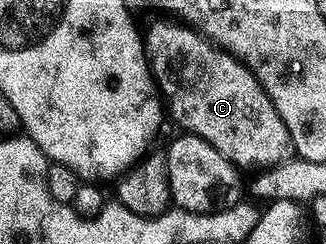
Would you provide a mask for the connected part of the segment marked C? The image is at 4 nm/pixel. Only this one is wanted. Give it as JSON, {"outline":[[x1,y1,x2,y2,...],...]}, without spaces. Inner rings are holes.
{"outline":[[170,19,152,21,150,29,144,32,150,74,168,109,169,119,171,116,183,133,204,138,208,146,220,150,220,154,239,169,273,169,275,165,270,160,242,160,238,164,242,152,234,152,234,148,238,148,238,124,250,124,254,136,258,136,258,124,262,124,262,128,278,124,278,132,286,129,260,82,236,57,207,40,201,32,177,19]]}

